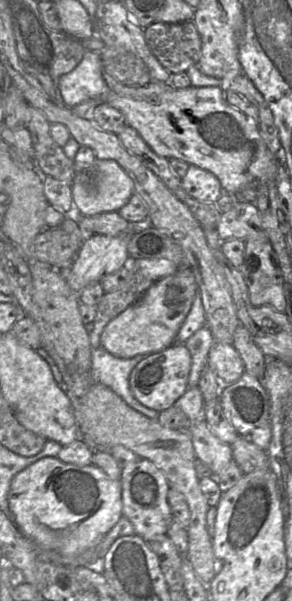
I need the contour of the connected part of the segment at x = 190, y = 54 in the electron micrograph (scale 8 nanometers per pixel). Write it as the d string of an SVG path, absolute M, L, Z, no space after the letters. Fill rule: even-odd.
M192 21L154 22L143 34L152 54L170 74L185 72L199 60L201 39Z

